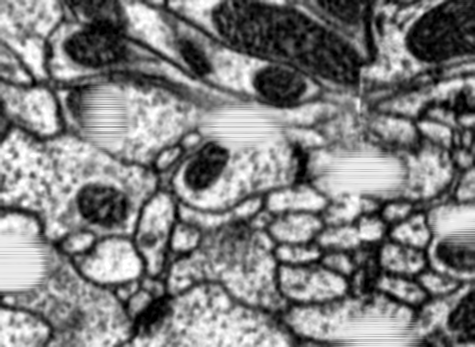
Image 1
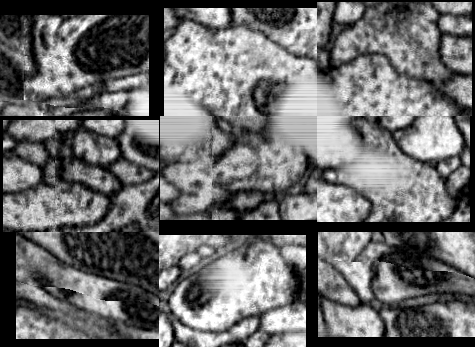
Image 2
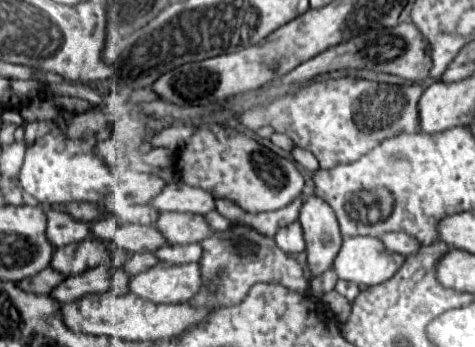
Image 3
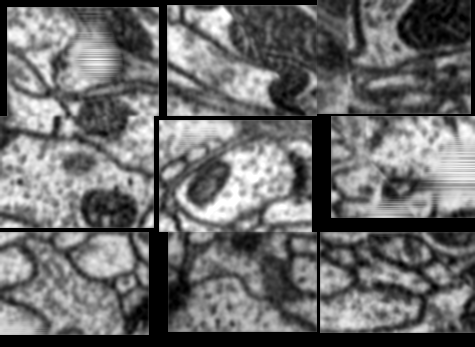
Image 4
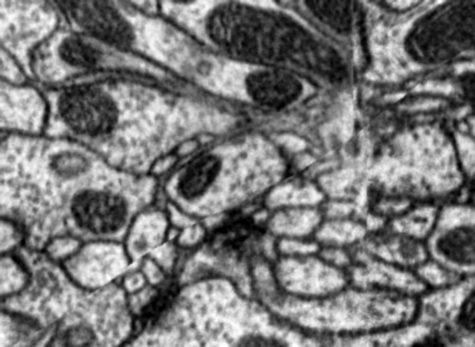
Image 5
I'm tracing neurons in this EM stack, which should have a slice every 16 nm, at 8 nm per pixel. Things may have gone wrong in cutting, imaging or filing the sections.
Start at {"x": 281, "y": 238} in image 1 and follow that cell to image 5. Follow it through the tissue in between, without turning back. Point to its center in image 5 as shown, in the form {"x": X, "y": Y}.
{"x": 285, "y": 223}

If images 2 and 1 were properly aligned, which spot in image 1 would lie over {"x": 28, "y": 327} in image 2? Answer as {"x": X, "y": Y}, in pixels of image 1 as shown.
{"x": 161, "y": 104}

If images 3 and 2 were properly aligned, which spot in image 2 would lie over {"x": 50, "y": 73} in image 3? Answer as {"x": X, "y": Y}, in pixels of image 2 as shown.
{"x": 88, "y": 86}

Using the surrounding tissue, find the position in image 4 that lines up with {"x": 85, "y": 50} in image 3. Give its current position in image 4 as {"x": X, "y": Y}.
{"x": 377, "y": 39}

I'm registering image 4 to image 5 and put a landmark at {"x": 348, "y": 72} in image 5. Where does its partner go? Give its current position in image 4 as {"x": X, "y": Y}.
{"x": 343, "y": 56}

